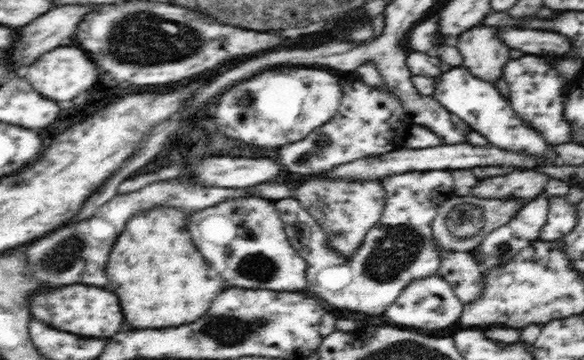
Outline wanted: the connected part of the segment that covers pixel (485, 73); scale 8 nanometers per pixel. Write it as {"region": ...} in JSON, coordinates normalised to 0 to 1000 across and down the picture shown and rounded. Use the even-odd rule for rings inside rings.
{"region":[[[818,72],[812,83],[798,83],[801,94],[791,94],[791,106],[781,106],[784,117],[777,117],[777,128],[791,147],[791,183],[801,192],[808,211],[830,222],[839,233],[846,233],[853,217],[861,217],[863,183],[873,167],[870,133],[853,111],[853,83],[849,78],[832,78],[832,72]]]}

